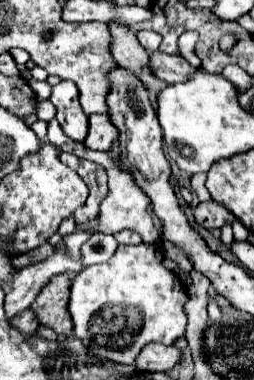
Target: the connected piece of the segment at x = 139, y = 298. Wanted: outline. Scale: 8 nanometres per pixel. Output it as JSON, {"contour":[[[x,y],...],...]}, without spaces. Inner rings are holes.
{"contour":[[[120,244],[116,254],[104,262],[86,266],[72,282],[68,312],[74,324],[74,338],[82,340],[82,344],[98,358],[116,362],[116,364],[134,364],[140,350],[150,342],[160,344],[174,344],[186,330],[186,314],[182,310],[184,302],[188,300],[186,288],[182,280],[162,266],[162,252],[150,244],[138,246],[124,246]]]}

